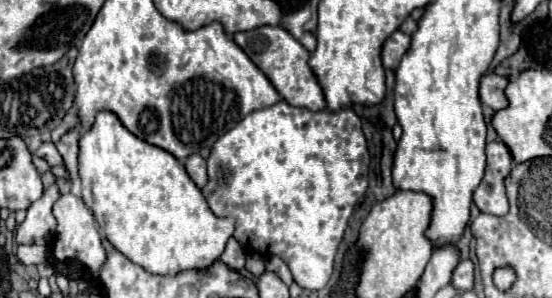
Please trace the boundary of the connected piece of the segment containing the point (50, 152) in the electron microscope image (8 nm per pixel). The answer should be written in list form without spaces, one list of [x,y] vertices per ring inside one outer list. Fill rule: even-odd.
[[[45,142],[45,144],[41,144],[41,148],[39,148],[35,154],[41,156],[41,158],[45,158],[45,160],[49,162],[49,166],[63,166],[63,164],[65,164],[53,142]]]

